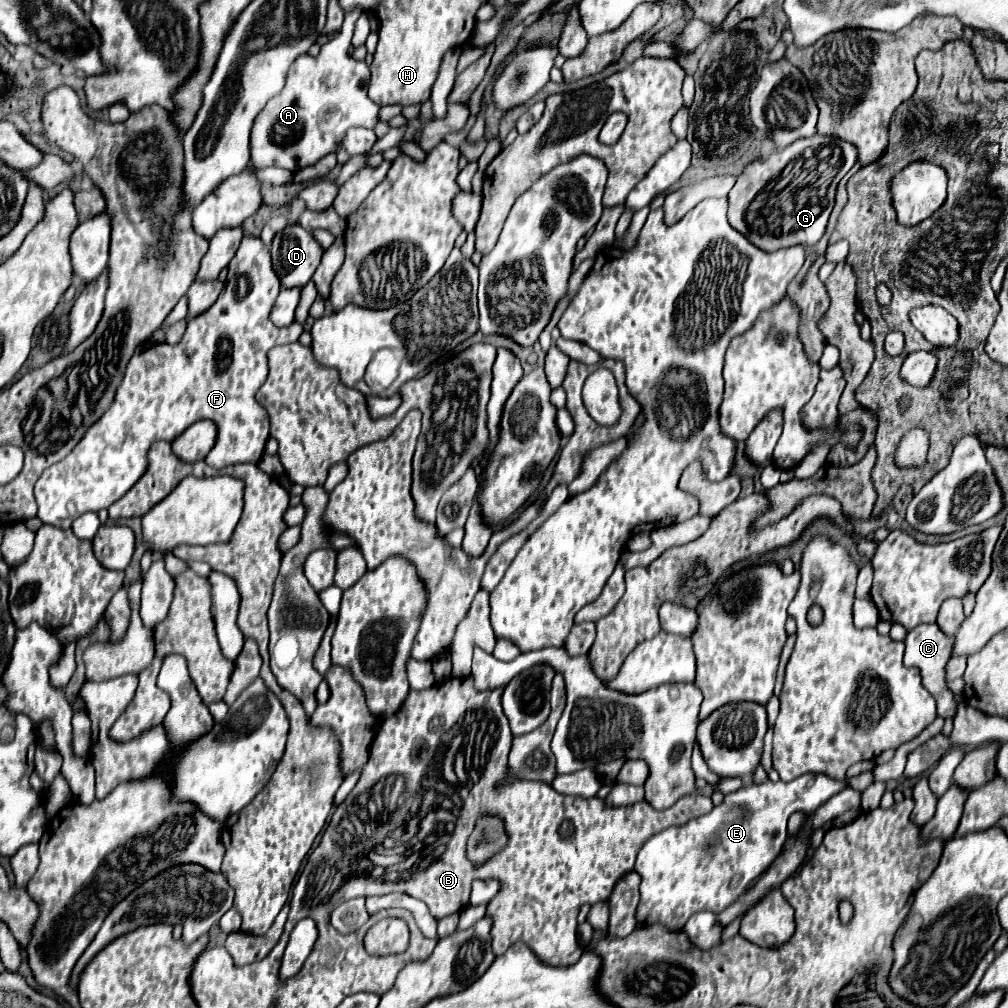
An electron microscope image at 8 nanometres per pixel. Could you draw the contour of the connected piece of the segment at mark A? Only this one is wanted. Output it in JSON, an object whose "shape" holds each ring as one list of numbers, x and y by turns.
{"shape":[[360,8,345,13,340,32,322,46,318,58,310,54,300,56,286,76,284,90,256,116,250,134,254,168,278,166,298,170,312,166,340,148,348,128,374,128,378,124,380,106,368,98,370,70,366,62,358,62,348,54,360,14]]}

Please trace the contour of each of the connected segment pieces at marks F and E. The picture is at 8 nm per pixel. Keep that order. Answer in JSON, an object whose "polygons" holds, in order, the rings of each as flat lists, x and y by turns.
{"polygons":[[[254,236,242,238,242,244,240,244,238,252,236,252,236,256,232,258,232,262,230,262,230,266,228,266,228,280,226,280,226,286,224,286,222,294,218,296,218,300,216,300,206,312,202,312,202,314,194,316,192,320,188,320,186,334,182,336,182,340,180,340,176,346,170,346,170,344,164,344,164,342,162,342,158,348,156,348,156,346,146,346,144,350,136,352,136,354,130,358,128,368,126,368,126,374,124,374,124,378,122,378,122,382,120,382,120,386,118,386,118,390,116,390,114,404,86,430,86,434,82,436,82,440,74,446,74,450,72,450,64,460,60,460,58,464,54,464,54,466,50,466,48,470,42,472,42,476,38,478,38,482,36,482,36,486,34,486,34,496,36,496,36,502,38,502,38,518,40,518,44,524,52,524,52,526,58,526,58,528,70,528,72,522,74,522,78,516,82,516,84,512,98,512,98,510,102,510,102,508,108,508,110,504,114,504,116,500,120,500,120,498,140,480,140,476,144,476,144,472,146,472,146,468,148,468,148,450,150,450,150,446,152,446,154,442,158,442,158,440,172,442,176,436,180,436,188,426,192,426,192,424,198,422,198,420,212,420,212,422,218,426,218,440,216,440,216,444,214,444,214,448,212,448,212,452,210,452,210,456,208,456,208,458,210,458,210,464,212,464,214,468,224,468,224,466,228,466,228,464,238,464,238,462,252,462,252,464,258,464,260,458,262,458,262,454,264,454,264,444,266,444,266,440,268,440,268,436,270,436,268,412,266,412,266,410,256,402,256,398,254,398,256,392,258,392,258,388,264,384,266,362,268,362,266,354,268,354,268,350,270,350,272,346,282,346,282,344,292,344,292,342,296,342,296,340,300,338,300,334,304,332,300,324,290,324,288,328,276,328,276,326,270,322,268,316,270,316,270,310,272,310,272,304,274,304,278,292,280,292,280,280,278,280,278,276,274,274,272,264,270,264,270,248,264,246,260,238,254,238]],[[804,774,788,784,770,780,748,784,726,794,724,802,714,806,710,814,648,838,638,850,634,868,642,878,638,928,664,924,668,930,680,930,700,910,718,914,734,904,748,884,780,854,790,814,814,812,844,788,846,780,832,780,824,774]]]}

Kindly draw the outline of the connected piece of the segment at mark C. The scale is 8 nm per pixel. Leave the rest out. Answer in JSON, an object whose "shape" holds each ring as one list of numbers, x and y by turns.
{"shape":[[920,624,916,626,912,632,908,632,906,640,906,652,904,652,904,664,908,668,918,668,920,676,924,680,924,688,928,688,928,692,932,696,936,696,938,700,938,716,946,718,954,718,956,716,956,702,952,692,946,688,946,662,952,656,952,648,954,648,954,636,946,636,936,624]]}

